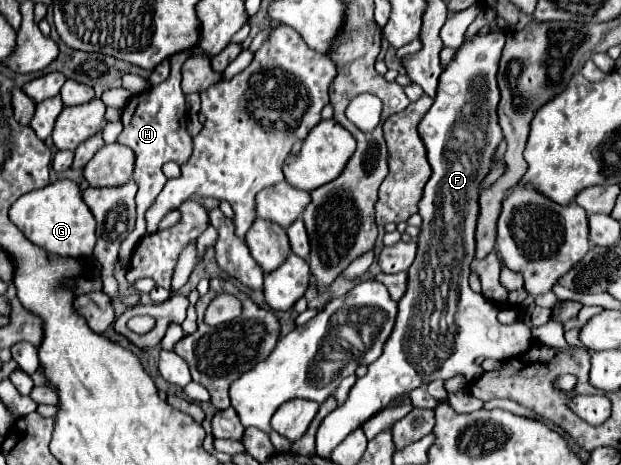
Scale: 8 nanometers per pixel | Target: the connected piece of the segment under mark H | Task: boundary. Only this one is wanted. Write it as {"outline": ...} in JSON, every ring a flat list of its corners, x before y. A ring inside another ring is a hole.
{"outline":[[193,48,171,56,171,74,169,74,169,78,165,82,161,82,159,86,151,88,149,92,135,94,123,110,123,118,121,118,123,132,119,134,117,142,129,146,135,152,133,180,139,186,137,198,135,198,137,200,137,226,121,243,118,255,119,261,124,262,127,266,131,260,133,250,145,236,145,212,155,202,155,198,159,196,159,192,163,190,163,186,167,182,161,166,169,160,173,160,177,164,183,164,191,156,193,138,187,132,187,106,185,106,185,94,181,90,181,66,191,56,191,52,193,52]]}

